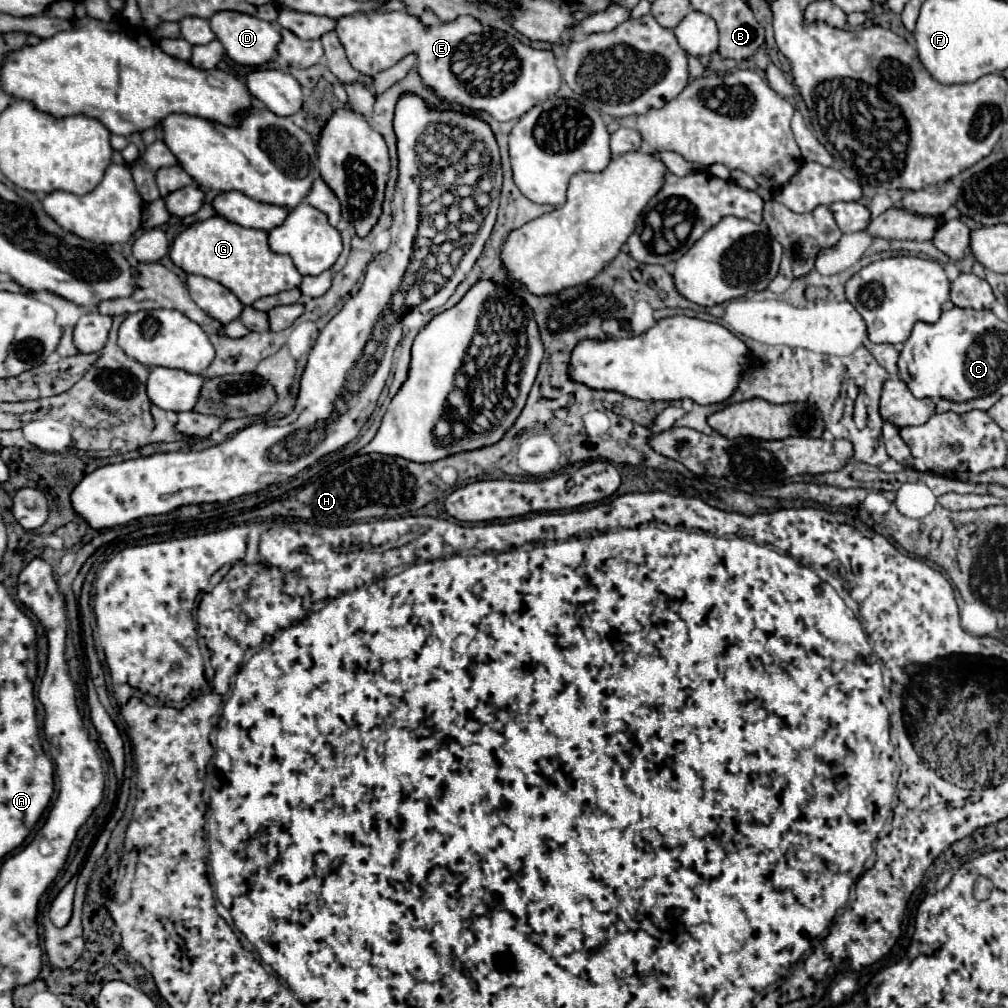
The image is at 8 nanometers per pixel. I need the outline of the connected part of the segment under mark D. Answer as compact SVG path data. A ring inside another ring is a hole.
M221 12L209 18L211 30L215 32L217 40L221 40L227 56L247 68L259 68L275 60L277 46L281 44L281 32L271 22L247 16L247 14L233 14L233 12Z

